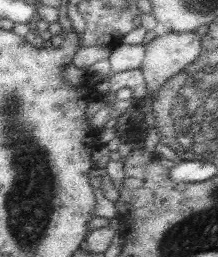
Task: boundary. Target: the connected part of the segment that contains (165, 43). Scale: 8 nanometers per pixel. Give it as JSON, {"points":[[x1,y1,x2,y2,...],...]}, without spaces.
{"points":[[168,32,147,44,140,68,144,72,148,90,143,98,145,105,152,104,154,92,195,62,202,50,202,36,195,32]]}

